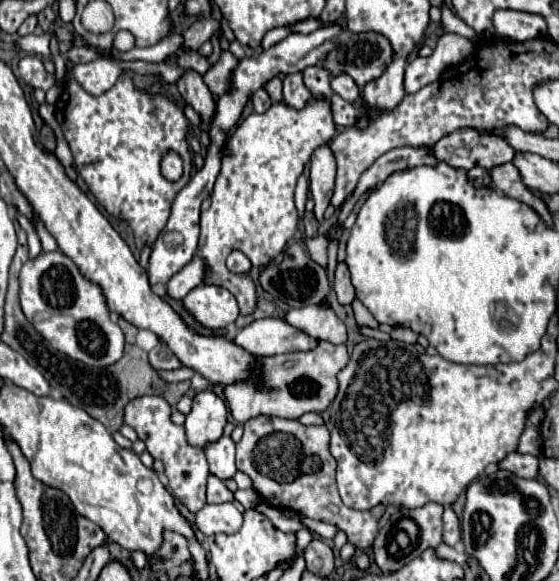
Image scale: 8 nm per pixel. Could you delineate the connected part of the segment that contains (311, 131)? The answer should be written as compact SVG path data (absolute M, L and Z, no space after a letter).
M312 98L302 110L290 108L284 102L274 102L266 112L262 114L250 114L234 132L234 136L228 138L228 150L230 154L224 156L222 170L214 184L214 200L212 208L201 212L200 215L200 235L197 247L197 255L206 260L210 276L204 280L204 284L218 284L230 290L240 306L242 314L250 314L256 308L256 284L252 278L244 274L232 274L226 268L226 256L236 248L242 250L250 260L252 266L266 266L274 256L278 256L286 242L294 236L296 224L298 224L298 212L294 206L294 188L296 180L302 174L306 162L310 160L312 152L328 144L330 138L334 136L336 128L332 122L332 112L330 112L330 100L322 98Z

